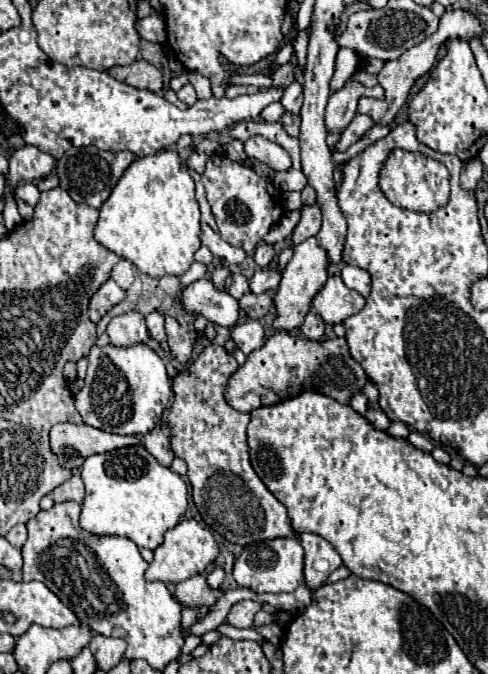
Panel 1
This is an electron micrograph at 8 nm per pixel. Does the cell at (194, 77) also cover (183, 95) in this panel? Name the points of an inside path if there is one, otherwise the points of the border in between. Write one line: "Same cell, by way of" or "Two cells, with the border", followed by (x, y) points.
Two cells, with the border (188, 83), (191, 83), (193, 85), (193, 88), (195, 88), (195, 92), (197, 93), (198, 99)

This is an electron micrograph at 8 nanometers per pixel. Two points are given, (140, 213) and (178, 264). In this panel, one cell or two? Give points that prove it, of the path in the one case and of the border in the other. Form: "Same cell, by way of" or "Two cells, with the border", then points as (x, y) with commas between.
Same cell, by way of (158, 240), (170, 249)

